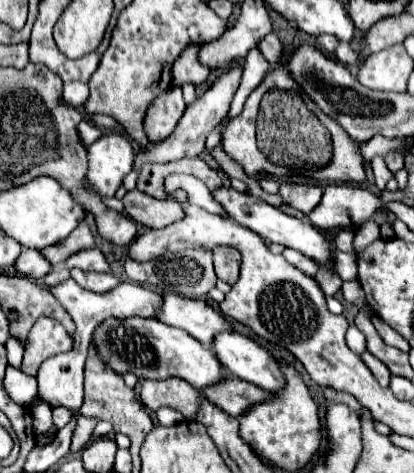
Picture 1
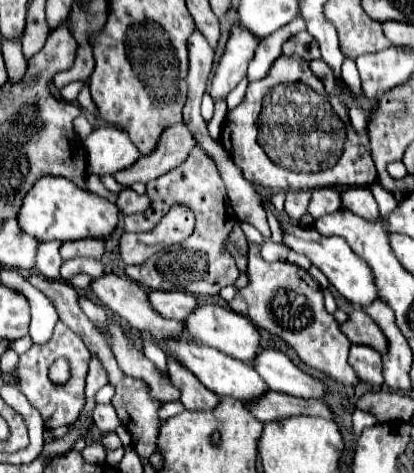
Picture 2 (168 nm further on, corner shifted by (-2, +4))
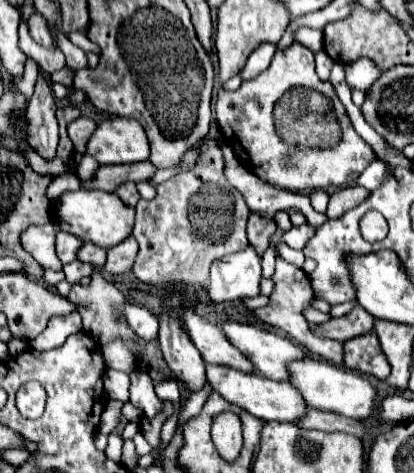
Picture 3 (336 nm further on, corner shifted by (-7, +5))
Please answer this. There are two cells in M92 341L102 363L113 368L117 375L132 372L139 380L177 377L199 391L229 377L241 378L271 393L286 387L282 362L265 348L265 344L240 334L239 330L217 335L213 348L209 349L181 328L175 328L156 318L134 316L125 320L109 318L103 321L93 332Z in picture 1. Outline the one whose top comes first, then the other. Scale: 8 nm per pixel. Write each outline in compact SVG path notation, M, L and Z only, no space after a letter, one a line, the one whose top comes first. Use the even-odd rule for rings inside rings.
M109 318L95 329L92 341L102 363L113 368L117 375L132 372L139 380L177 377L192 384L193 388L199 391L232 377L232 372L221 364L213 348L205 348L185 330L165 324L156 318Z
M239 330L217 335L213 341L213 349L221 364L224 364L225 368L232 372L232 377L241 378L241 380L255 384L258 388L263 388L271 393L284 390L286 387L282 362L265 348L265 344L255 342L252 338L240 334Z

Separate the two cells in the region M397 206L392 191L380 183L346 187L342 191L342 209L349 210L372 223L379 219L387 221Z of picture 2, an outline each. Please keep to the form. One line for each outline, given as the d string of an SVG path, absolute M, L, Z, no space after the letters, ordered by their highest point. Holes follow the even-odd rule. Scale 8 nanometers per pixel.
M380 183L371 184L370 188L379 207L380 219L387 221L391 212L398 206L392 191Z
M370 186L343 188L342 209L349 210L372 223L380 219L379 207Z

